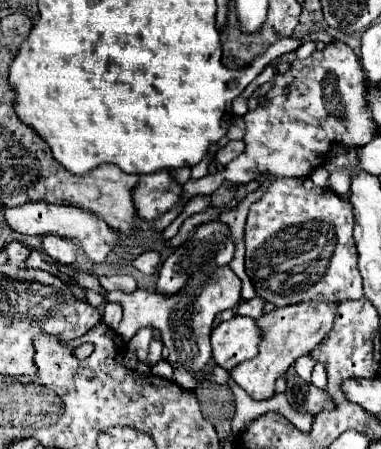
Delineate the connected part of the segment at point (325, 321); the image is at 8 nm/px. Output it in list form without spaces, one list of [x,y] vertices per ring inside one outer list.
[[[314,298],[314,302],[298,302],[282,308],[274,308],[258,320],[262,330],[262,344],[256,358],[234,366],[232,380],[242,386],[252,398],[264,400],[274,394],[274,382],[280,378],[290,364],[294,364],[300,356],[312,352],[328,334],[334,324],[334,314],[338,312],[338,302],[322,302],[322,298]]]

